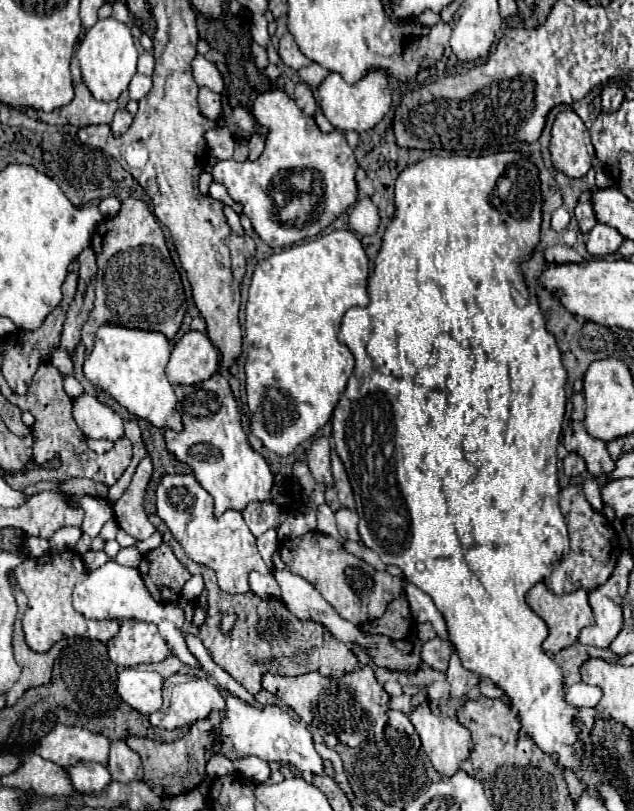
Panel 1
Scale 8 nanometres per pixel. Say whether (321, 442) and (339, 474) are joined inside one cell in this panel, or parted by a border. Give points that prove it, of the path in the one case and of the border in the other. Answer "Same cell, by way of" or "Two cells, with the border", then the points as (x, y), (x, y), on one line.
Two cells, with the border (333, 446), (332, 452), (330, 453), (330, 461), (334, 478), (334, 486)

